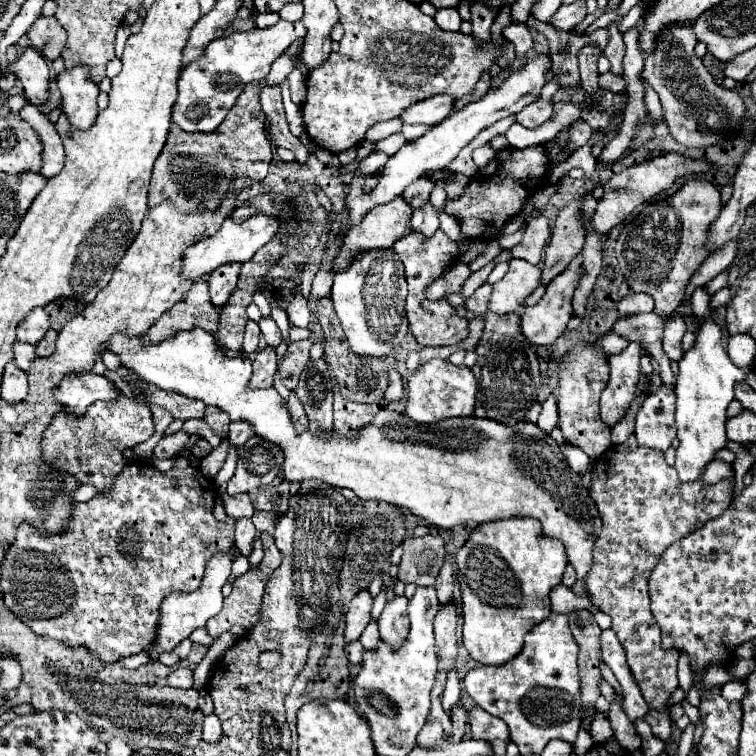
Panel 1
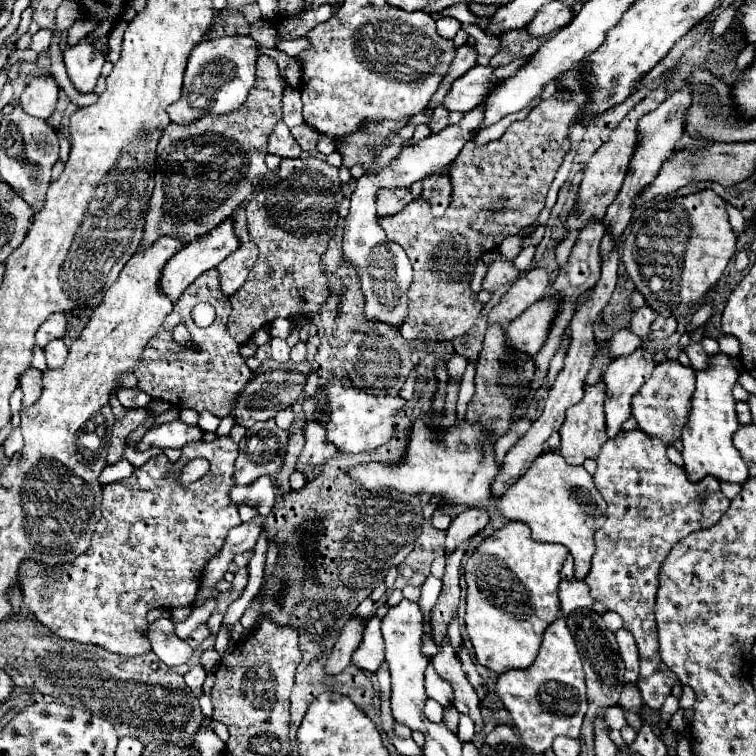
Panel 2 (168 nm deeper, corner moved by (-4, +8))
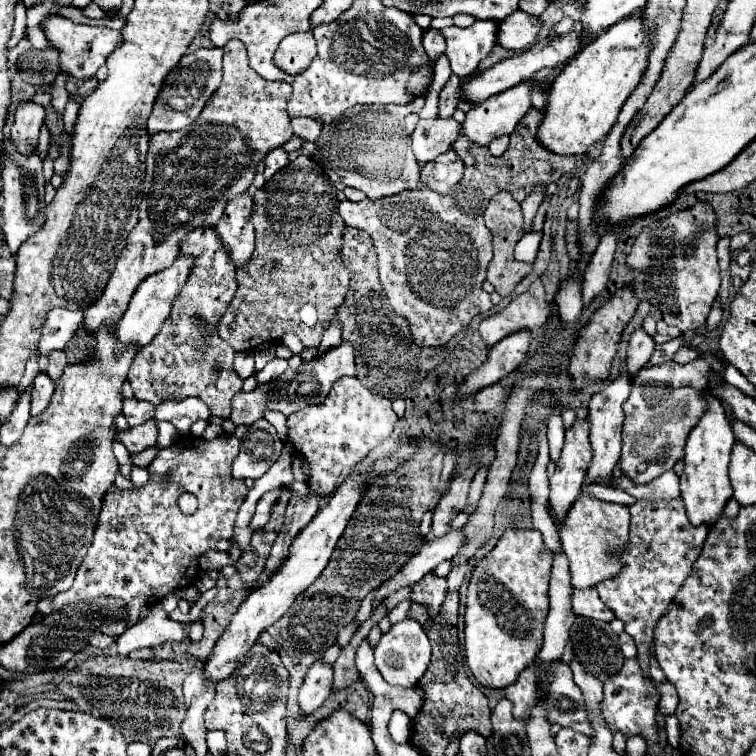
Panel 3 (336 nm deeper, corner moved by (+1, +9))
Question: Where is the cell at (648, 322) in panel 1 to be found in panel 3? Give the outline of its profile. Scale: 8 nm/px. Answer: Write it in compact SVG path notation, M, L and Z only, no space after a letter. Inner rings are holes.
M658 322L658 328L656 328L656 336L654 336L654 342L656 344L660 344L660 342L668 342L668 340L672 340L674 336L678 336L680 334L680 330L678 328L674 328L674 326L668 326L666 322Z

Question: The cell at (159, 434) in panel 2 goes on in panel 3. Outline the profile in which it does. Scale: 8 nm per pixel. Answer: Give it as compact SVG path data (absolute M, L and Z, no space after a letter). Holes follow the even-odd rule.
M148 420L126 432L122 432L122 430L116 432L116 438L126 446L128 452L142 452L144 448L156 446L156 436L158 436L156 420Z

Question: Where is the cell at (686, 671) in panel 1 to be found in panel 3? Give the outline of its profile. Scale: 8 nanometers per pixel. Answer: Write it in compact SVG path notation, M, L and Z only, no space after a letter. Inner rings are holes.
M675 713L665 717L665 728L667 742L673 748L678 748L680 743L680 727L678 717Z

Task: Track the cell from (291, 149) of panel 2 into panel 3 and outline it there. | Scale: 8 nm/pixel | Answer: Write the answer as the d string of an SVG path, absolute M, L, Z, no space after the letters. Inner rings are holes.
M274 148L270 150L270 154L266 154L264 158L264 164L266 164L266 170L264 170L264 178L270 180L274 176L274 172L278 172L280 168L284 168L288 164L288 152L284 148Z

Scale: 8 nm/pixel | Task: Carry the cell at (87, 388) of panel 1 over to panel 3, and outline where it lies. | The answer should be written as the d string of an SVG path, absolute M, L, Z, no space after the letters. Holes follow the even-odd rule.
M138 398L126 400L122 412L124 412L130 426L138 426L140 422L154 418L154 406L150 402L144 402L144 400L138 400Z

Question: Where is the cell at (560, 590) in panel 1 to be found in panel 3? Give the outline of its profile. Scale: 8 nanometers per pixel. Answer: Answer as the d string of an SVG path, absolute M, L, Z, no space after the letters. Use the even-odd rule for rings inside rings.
M594 588L572 590L572 610L578 616L596 618L596 620L604 620L604 622L610 622L614 618L614 612L604 606L604 602L600 600L600 596Z

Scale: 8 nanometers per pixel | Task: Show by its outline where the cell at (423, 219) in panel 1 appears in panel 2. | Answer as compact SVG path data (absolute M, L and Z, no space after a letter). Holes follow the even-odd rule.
M447 173L423 179L421 197L431 203L431 213L435 217L441 217L445 213L445 209L451 203L451 193L453 193L453 187L451 187L451 179Z

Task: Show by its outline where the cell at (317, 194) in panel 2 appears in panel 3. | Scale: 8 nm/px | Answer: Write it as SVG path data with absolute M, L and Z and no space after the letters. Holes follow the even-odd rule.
M300 154L288 166L278 170L270 182L254 194L254 210L250 222L256 228L256 250L248 266L236 272L238 290L226 314L216 326L216 334L234 350L254 350L262 342L276 344L286 332L298 334L304 346L318 346L322 332L330 326L330 318L344 302L348 290L348 270L340 260L340 238L346 224L338 214L338 190L314 158Z

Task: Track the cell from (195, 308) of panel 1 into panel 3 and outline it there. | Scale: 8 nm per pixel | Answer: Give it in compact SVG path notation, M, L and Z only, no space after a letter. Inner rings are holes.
M198 228L186 234L182 240L182 252L196 258L194 268L174 300L168 320L154 340L138 350L132 368L128 372L128 382L132 384L134 396L150 404L160 404L164 400L184 400L188 396L198 396L210 406L212 416L228 418L230 400L242 390L242 378L232 366L234 350L216 334L216 324L226 312L230 300L236 292L236 270L222 248L218 236L212 228Z

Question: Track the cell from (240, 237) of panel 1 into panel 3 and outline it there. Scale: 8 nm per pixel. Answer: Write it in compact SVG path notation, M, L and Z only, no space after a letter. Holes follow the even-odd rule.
M180 254L174 260L174 264L168 266L168 270L160 270L158 274L150 274L148 278L144 278L144 282L140 282L122 320L118 322L118 340L122 342L122 346L126 342L132 342L138 348L142 348L142 346L146 346L146 342L152 342L152 338L158 334L162 322L170 314L174 298L180 294L180 288L186 284L192 266L194 266L194 258L190 258L190 254Z

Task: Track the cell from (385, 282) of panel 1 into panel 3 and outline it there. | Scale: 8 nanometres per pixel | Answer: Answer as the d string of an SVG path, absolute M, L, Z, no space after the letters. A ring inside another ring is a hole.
M520 82L518 86L504 90L500 94L490 96L488 100L484 100L482 104L474 106L470 112L466 112L466 120L460 124L460 136L468 138L472 144L476 146L490 146L490 142L502 134L510 134L518 120L528 112L530 108L530 82Z

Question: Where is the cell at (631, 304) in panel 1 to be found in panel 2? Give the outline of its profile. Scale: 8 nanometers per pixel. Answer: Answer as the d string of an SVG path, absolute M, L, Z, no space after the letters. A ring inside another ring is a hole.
M651 307L637 309L637 311L633 313L633 319L631 319L631 331L633 331L637 337L641 337L643 341L647 341L647 339L649 339L649 327L651 327L651 323L655 321L655 317L657 317L657 313L655 313Z

